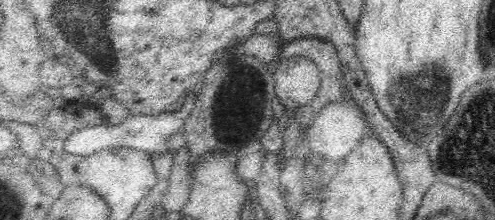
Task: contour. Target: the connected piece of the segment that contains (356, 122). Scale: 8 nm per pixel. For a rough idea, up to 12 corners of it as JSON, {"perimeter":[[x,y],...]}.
{"perimeter":[[348,97],[325,105],[308,127],[309,150],[340,163],[367,123]]}

